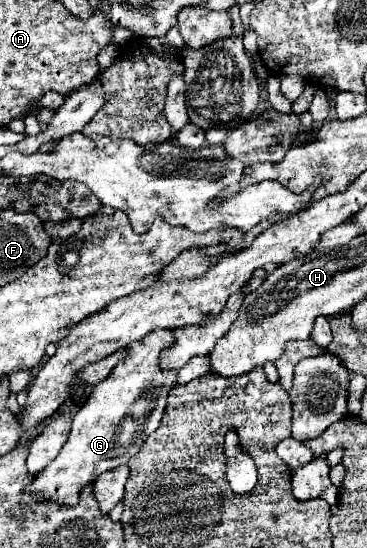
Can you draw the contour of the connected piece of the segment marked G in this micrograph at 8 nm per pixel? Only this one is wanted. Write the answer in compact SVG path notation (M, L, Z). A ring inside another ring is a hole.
M157 328L157 330L149 332L147 338L127 346L127 356L113 368L109 378L105 378L103 382L99 382L93 388L85 406L73 416L73 428L71 428L71 434L69 434L65 446L61 448L57 458L37 474L35 482L27 488L29 492L45 494L47 498L51 498L59 504L77 504L81 488L93 484L95 478L101 476L103 472L113 470L121 464L127 464L127 460L135 454L135 450L139 450L139 446L145 442L145 438L157 430L157 426L163 418L163 410L167 406L167 396L169 396L171 388L177 384L177 370L161 370L161 366L159 366L161 352L165 348L173 346L173 340L175 340L173 330Z

